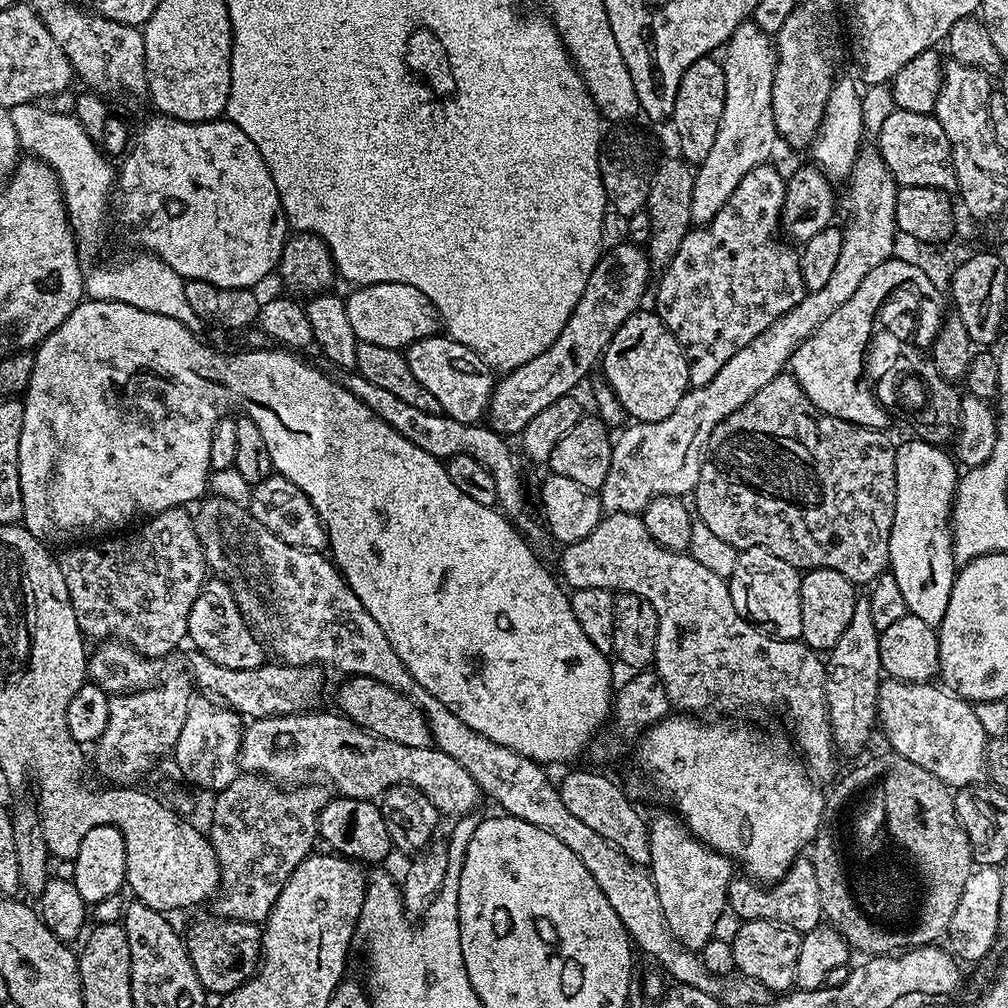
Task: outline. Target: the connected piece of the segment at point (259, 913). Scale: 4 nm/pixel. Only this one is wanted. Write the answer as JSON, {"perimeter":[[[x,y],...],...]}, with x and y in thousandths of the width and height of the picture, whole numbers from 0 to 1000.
{"perimeter":[[[238,768],[223,783],[215,785],[210,798],[210,818],[204,821],[204,828],[210,834],[210,842],[218,860],[218,880],[212,898],[224,913],[244,913],[261,915],[280,885],[280,879],[288,867],[311,844],[310,836],[314,836],[313,812],[327,793],[324,781],[290,780],[283,784],[271,780],[257,768]]]}

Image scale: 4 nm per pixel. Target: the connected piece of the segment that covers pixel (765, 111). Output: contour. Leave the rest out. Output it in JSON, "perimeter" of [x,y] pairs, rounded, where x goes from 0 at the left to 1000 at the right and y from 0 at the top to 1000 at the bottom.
{"perimeter":[[[739,22],[728,30],[728,34],[724,34],[721,44],[717,45],[717,52],[720,101],[716,105],[716,117],[712,121],[712,133],[708,137],[708,145],[704,145],[704,153],[700,153],[700,157],[688,171],[688,203],[685,204],[685,212],[687,213],[687,222],[690,224],[697,224],[705,218],[706,214],[720,200],[720,196],[724,196],[724,192],[728,190],[732,181],[736,181],[736,177],[740,177],[740,173],[744,173],[744,169],[748,169],[753,163],[763,162],[767,158],[766,150],[769,149],[770,143],[772,144],[768,125],[768,109],[766,108],[768,69],[770,68],[770,45],[767,37],[756,31],[751,24]]]}

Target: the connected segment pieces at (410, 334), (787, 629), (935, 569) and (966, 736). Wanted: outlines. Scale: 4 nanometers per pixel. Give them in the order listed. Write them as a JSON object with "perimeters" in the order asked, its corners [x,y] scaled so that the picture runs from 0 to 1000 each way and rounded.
{"perimeters":[[[[383,280],[353,284],[348,289],[341,299],[342,308],[348,326],[358,341],[401,347],[412,337],[432,333],[438,328],[438,318],[433,305],[419,288],[411,288],[411,284]]],[[[739,544],[728,558],[728,569],[720,574],[728,605],[749,623],[773,635],[794,635],[796,629],[795,564],[759,544]]],[[[904,435],[898,440],[890,439],[889,445],[889,493],[887,494],[887,518],[883,526],[881,558],[887,569],[887,577],[899,593],[899,601],[904,610],[915,613],[915,617],[931,621],[938,609],[942,597],[942,585],[948,576],[950,557],[944,548],[944,502],[948,499],[948,482],[950,479],[950,460],[943,451],[940,452],[931,440],[920,440],[912,435]]],[[[878,674],[871,685],[871,718],[881,732],[880,741],[923,765],[944,784],[977,773],[981,731],[970,716],[967,701],[932,678],[908,679]]]]}

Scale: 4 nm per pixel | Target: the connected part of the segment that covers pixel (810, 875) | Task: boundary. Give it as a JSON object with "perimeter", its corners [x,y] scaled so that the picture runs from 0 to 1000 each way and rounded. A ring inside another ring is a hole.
{"perimeter":[[[798,847],[791,849],[784,863],[765,879],[759,879],[738,867],[731,868],[722,876],[720,901],[723,906],[727,905],[731,909],[731,914],[772,915],[792,923],[795,927],[808,923],[818,912],[813,891],[811,868],[805,852]]]}

